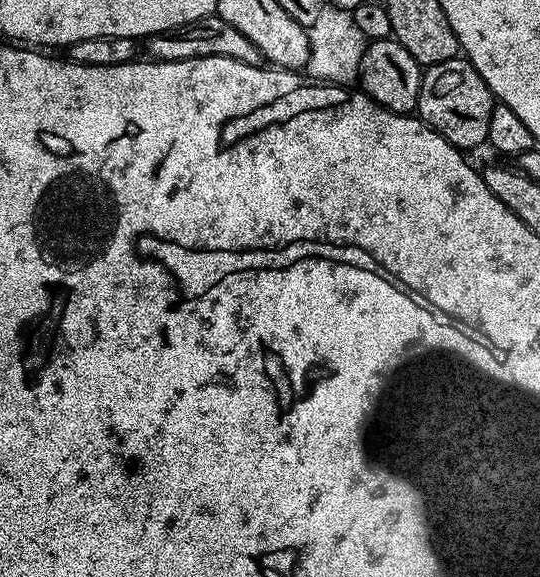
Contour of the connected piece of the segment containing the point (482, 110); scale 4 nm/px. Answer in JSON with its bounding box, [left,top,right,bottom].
[416,56,495,152]

